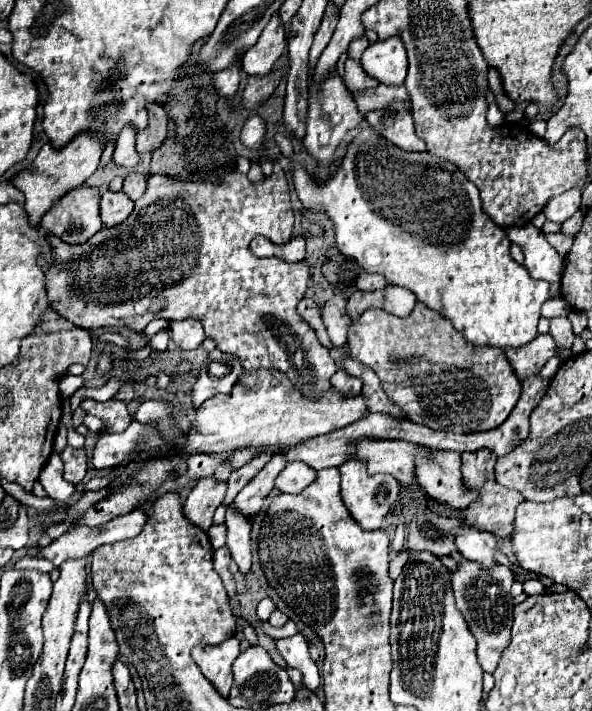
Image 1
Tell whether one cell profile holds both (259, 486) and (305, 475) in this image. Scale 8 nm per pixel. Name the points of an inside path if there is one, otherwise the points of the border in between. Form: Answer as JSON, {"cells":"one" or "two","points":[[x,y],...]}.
{"cells":"two","points":[[274,487],[277,476],[283,471],[283,468],[287,466],[288,461]]}

